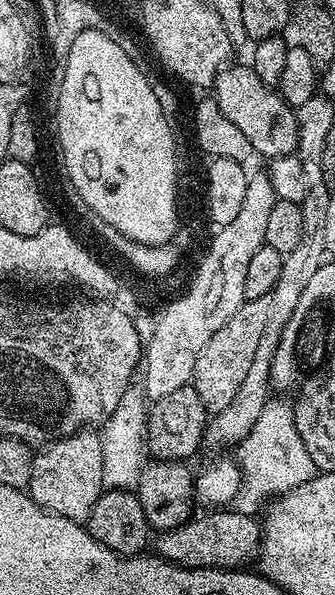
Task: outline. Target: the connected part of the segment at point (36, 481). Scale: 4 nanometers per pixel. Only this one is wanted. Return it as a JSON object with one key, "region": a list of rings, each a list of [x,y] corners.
{"region":[[[93,428],[79,429],[77,433],[52,441],[34,453],[28,495],[49,513],[69,521],[85,523],[96,507],[96,499],[104,491],[104,451],[102,438]]]}

